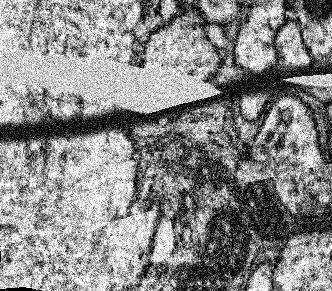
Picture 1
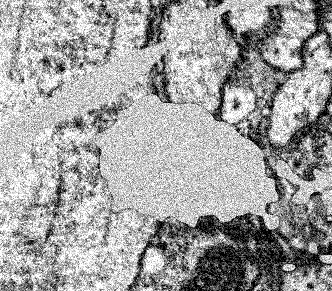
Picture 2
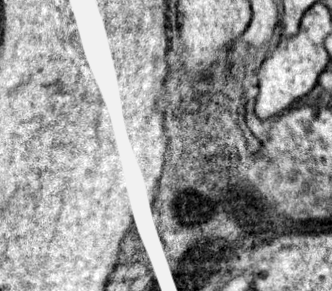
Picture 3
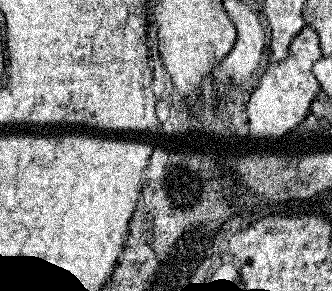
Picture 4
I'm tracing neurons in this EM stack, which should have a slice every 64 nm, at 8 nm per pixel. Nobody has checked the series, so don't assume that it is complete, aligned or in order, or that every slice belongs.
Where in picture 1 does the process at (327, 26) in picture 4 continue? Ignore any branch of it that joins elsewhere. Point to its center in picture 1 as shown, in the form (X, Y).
(320, 9)

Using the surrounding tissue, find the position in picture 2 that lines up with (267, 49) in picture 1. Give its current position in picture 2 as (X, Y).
(295, 56)

